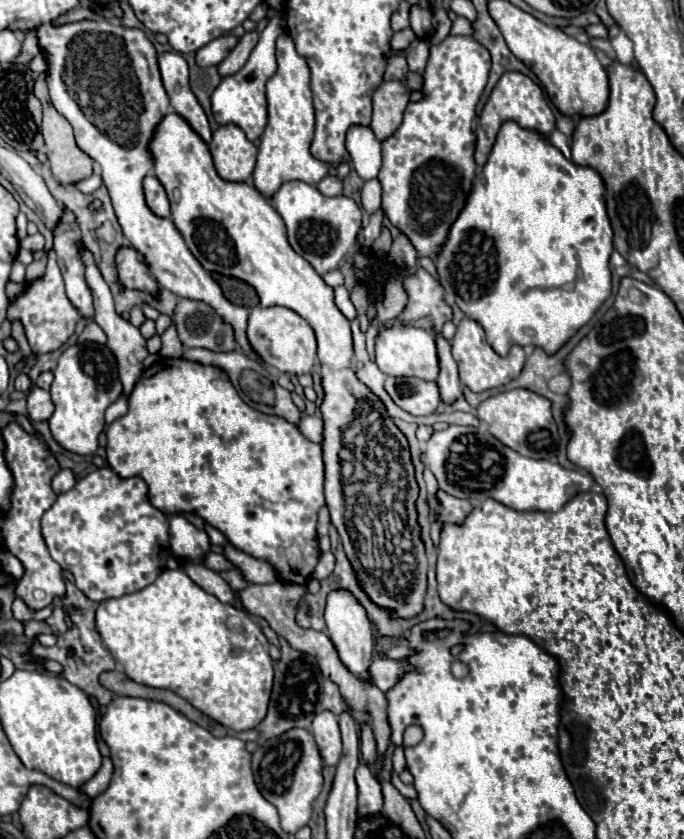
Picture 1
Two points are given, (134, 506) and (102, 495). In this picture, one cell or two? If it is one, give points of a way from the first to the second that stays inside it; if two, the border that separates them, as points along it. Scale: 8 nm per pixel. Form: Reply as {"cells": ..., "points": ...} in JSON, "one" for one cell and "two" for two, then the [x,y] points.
{"cells":"one","points":[[118,499]]}

